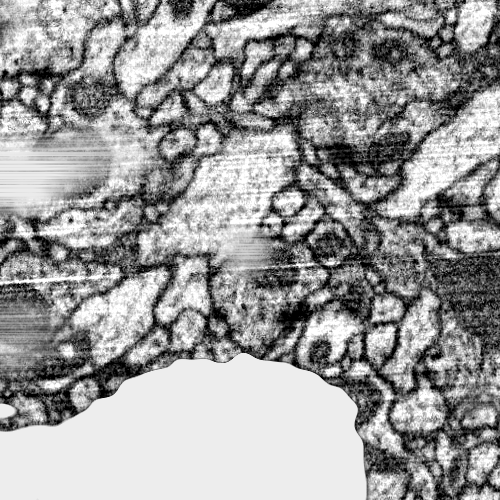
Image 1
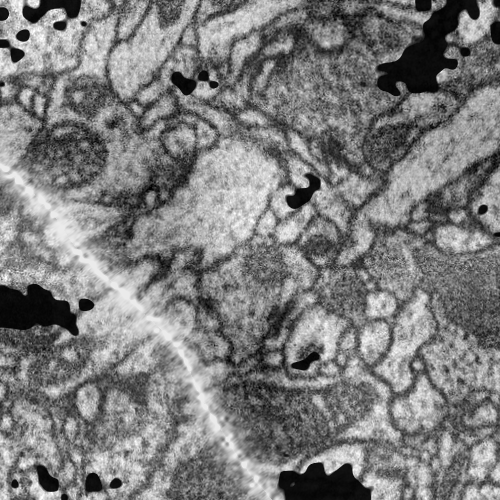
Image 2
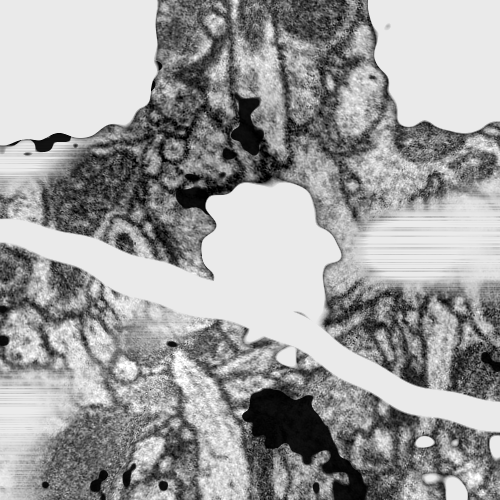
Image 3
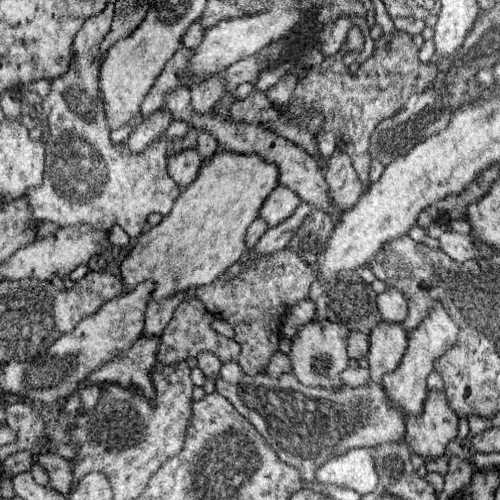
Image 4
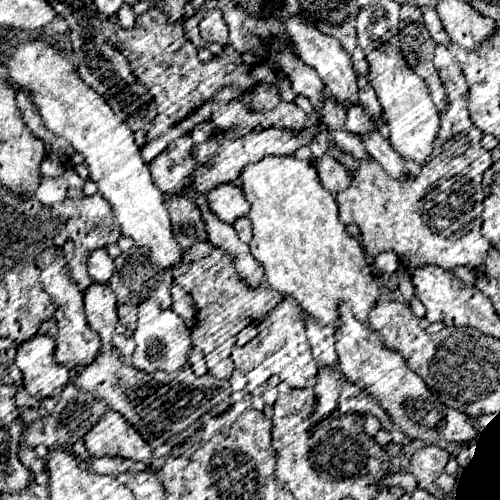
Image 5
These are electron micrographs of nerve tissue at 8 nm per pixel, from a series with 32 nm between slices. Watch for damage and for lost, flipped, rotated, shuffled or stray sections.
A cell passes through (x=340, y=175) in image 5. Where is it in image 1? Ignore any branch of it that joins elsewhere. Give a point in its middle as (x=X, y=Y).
(x=180, y=141)

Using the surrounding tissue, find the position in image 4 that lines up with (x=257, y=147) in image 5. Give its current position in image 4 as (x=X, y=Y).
(x=270, y=148)

